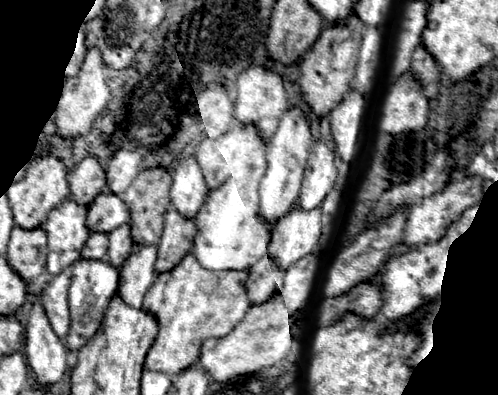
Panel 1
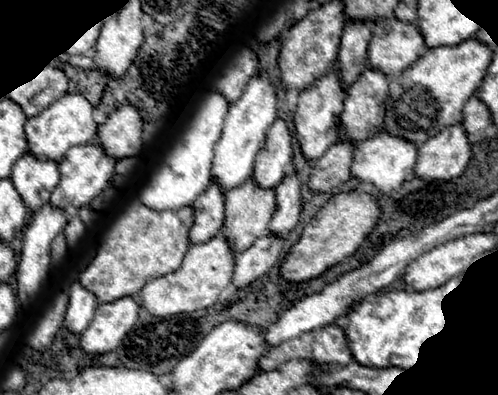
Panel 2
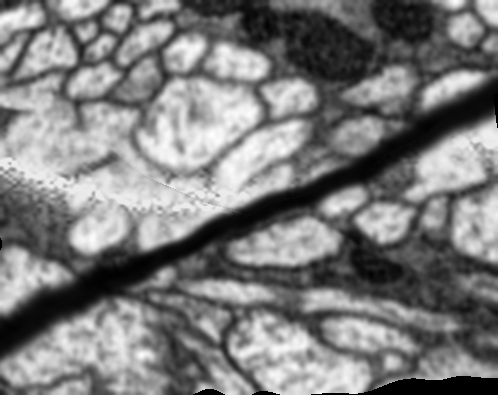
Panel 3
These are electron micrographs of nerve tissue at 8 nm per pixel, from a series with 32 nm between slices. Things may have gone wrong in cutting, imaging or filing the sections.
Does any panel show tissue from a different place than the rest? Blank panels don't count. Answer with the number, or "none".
none

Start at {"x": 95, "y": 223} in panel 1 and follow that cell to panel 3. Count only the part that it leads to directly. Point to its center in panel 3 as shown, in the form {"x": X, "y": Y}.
{"x": 120, "y": 18}

